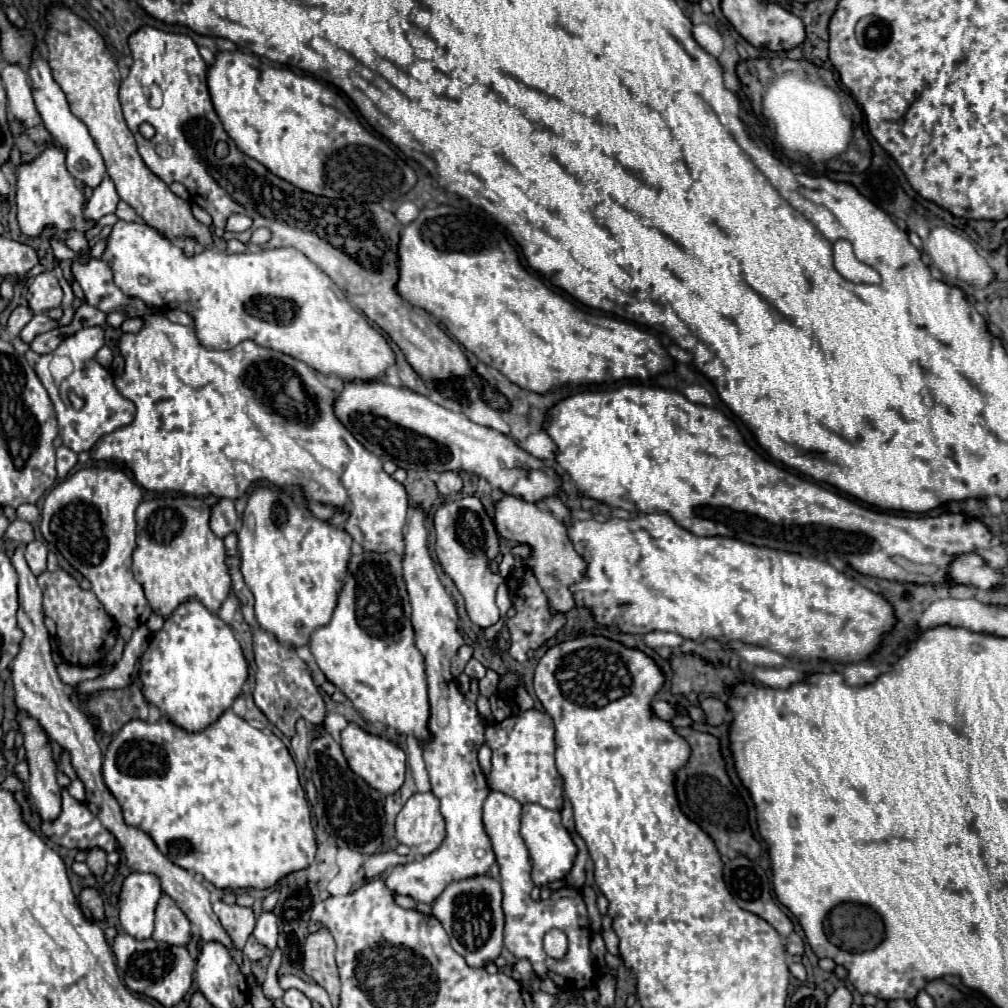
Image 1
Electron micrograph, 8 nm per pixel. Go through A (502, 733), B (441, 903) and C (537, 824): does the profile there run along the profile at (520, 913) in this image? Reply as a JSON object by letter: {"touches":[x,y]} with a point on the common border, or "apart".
{"A":{"touches":[507,795]},"B":{"touches":[502,910]},"C":{"touches":[526,845]}}

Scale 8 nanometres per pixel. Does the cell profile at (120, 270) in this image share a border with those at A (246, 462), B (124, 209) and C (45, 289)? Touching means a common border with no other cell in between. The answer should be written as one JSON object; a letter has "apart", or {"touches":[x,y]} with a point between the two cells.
{"A":{"touches":[260,345]},"B":{"touches":[128,221]},"C":"apart"}

